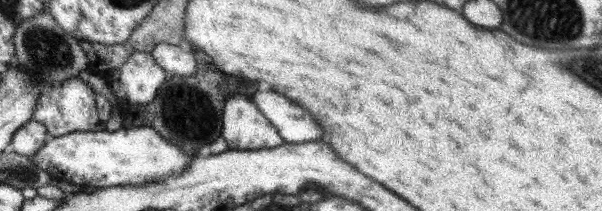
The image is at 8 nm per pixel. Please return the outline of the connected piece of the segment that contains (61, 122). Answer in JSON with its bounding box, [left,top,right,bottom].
[33,78,108,137]

